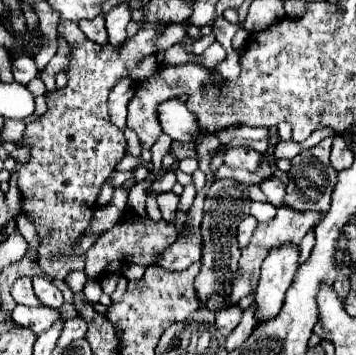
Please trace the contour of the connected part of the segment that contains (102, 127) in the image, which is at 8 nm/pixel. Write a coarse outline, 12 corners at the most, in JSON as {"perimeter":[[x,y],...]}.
{"perimeter":[[74,21],[68,85],[26,127],[22,209],[50,279],[84,235],[100,187],[124,157],[110,89],[158,51],[158,29],[114,49]]}

